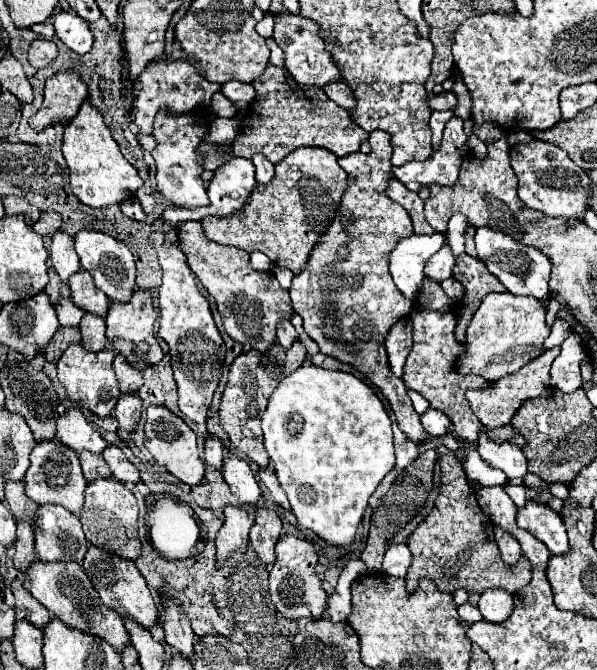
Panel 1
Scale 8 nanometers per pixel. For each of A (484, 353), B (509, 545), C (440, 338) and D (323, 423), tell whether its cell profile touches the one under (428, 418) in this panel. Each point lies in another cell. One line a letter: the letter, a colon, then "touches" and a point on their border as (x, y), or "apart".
A: apart
B: apart
C: touches (444, 414)
D: apart

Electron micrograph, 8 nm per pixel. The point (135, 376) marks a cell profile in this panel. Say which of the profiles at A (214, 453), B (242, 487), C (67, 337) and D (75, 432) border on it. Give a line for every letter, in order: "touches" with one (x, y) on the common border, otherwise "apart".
A: apart
B: apart
C: apart
D: apart

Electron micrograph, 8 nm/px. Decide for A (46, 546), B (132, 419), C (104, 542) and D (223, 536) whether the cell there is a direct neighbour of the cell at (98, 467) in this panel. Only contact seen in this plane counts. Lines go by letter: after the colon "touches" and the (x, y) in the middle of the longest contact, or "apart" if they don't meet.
A: apart
B: apart
C: touches (100, 478)
D: apart

